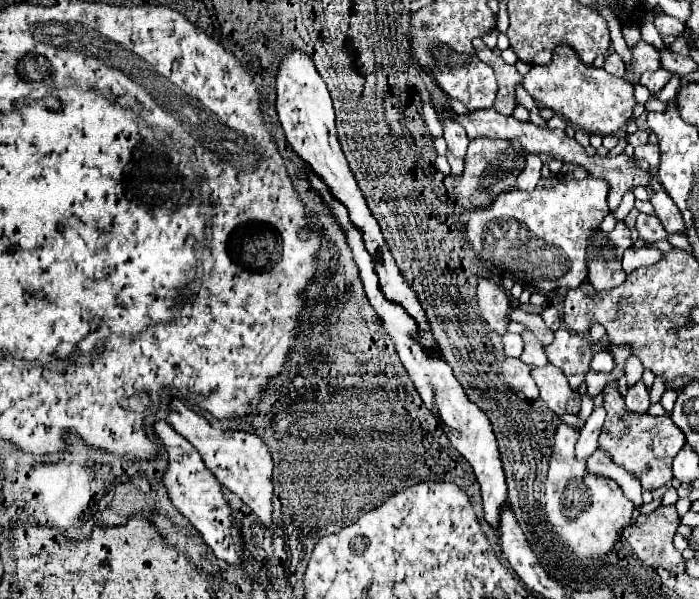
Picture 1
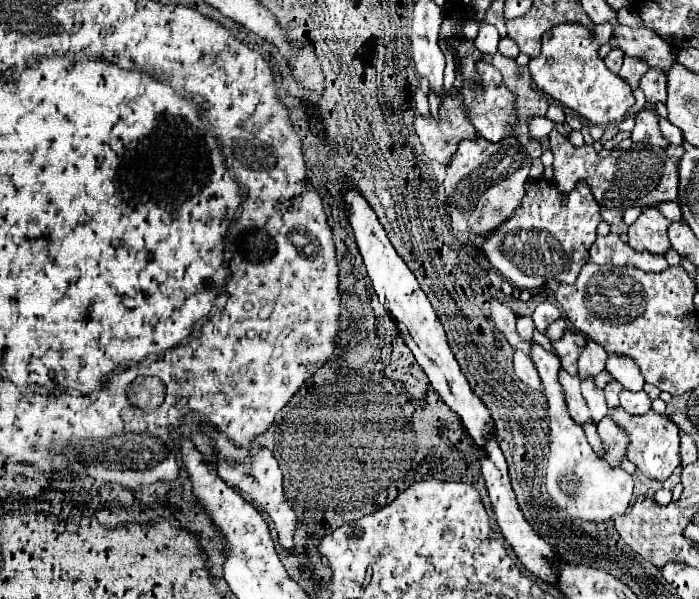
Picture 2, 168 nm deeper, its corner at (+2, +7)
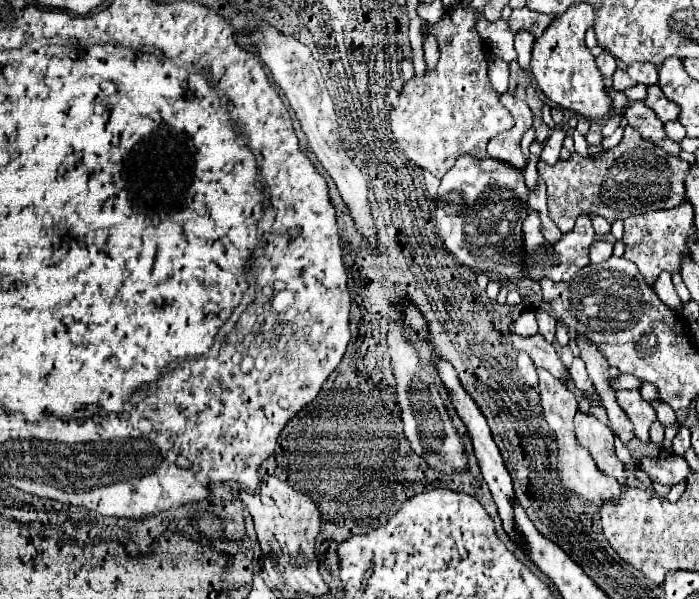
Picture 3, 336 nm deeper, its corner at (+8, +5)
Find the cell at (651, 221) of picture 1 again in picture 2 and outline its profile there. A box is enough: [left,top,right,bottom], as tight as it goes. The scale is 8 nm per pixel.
[628,208,670,256]

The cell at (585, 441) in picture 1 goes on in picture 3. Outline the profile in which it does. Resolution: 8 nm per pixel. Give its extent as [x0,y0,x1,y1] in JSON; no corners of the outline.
[570,358,600,406]

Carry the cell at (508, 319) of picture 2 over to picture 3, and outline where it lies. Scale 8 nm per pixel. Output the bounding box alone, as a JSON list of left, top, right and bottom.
[510,334,566,380]

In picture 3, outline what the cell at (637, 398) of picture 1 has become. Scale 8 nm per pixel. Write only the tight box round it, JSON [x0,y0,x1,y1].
[616,390,656,442]

